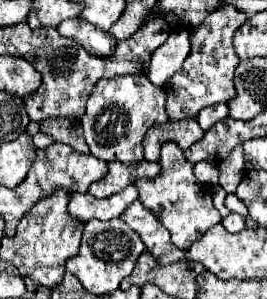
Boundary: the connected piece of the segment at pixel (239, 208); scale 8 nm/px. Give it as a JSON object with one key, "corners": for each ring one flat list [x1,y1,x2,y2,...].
{"corners":[[228,194,226,196,226,208,230,210,230,212,244,212,244,216,248,214,248,208,246,208,246,204,236,196,236,194]]}

